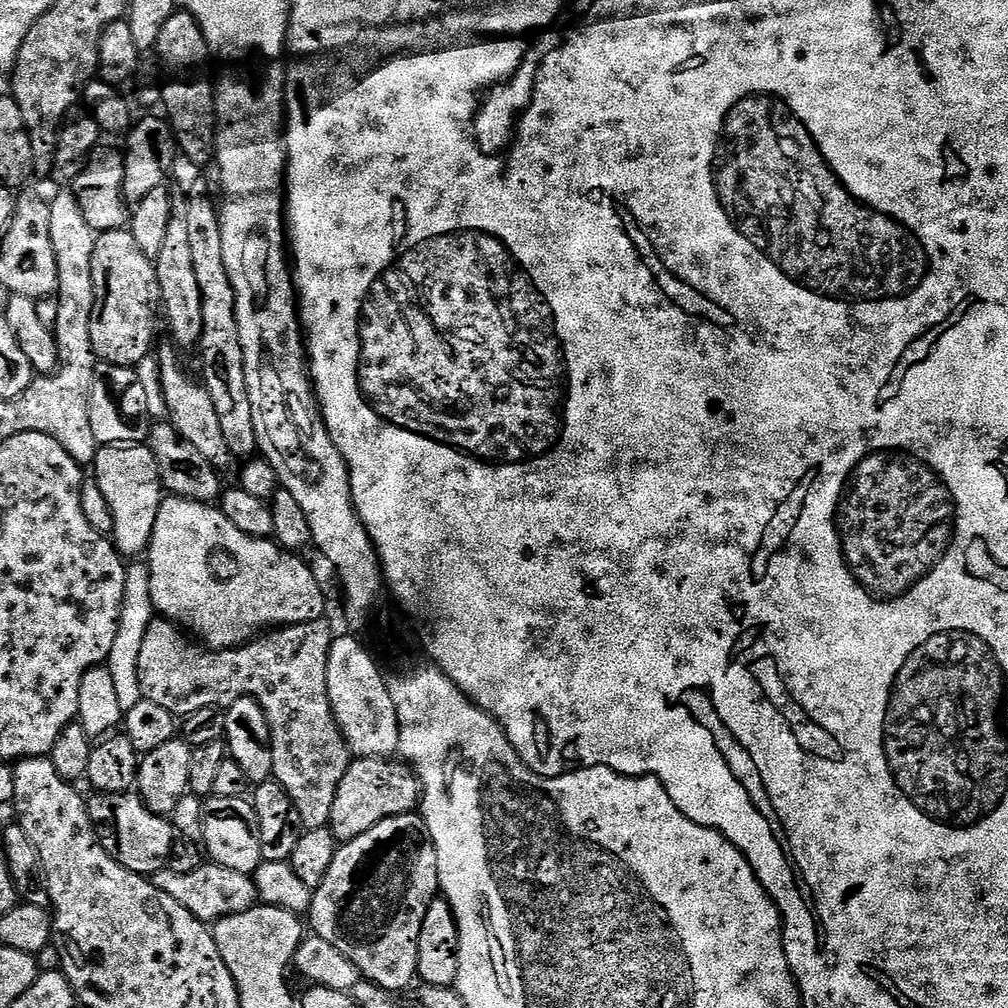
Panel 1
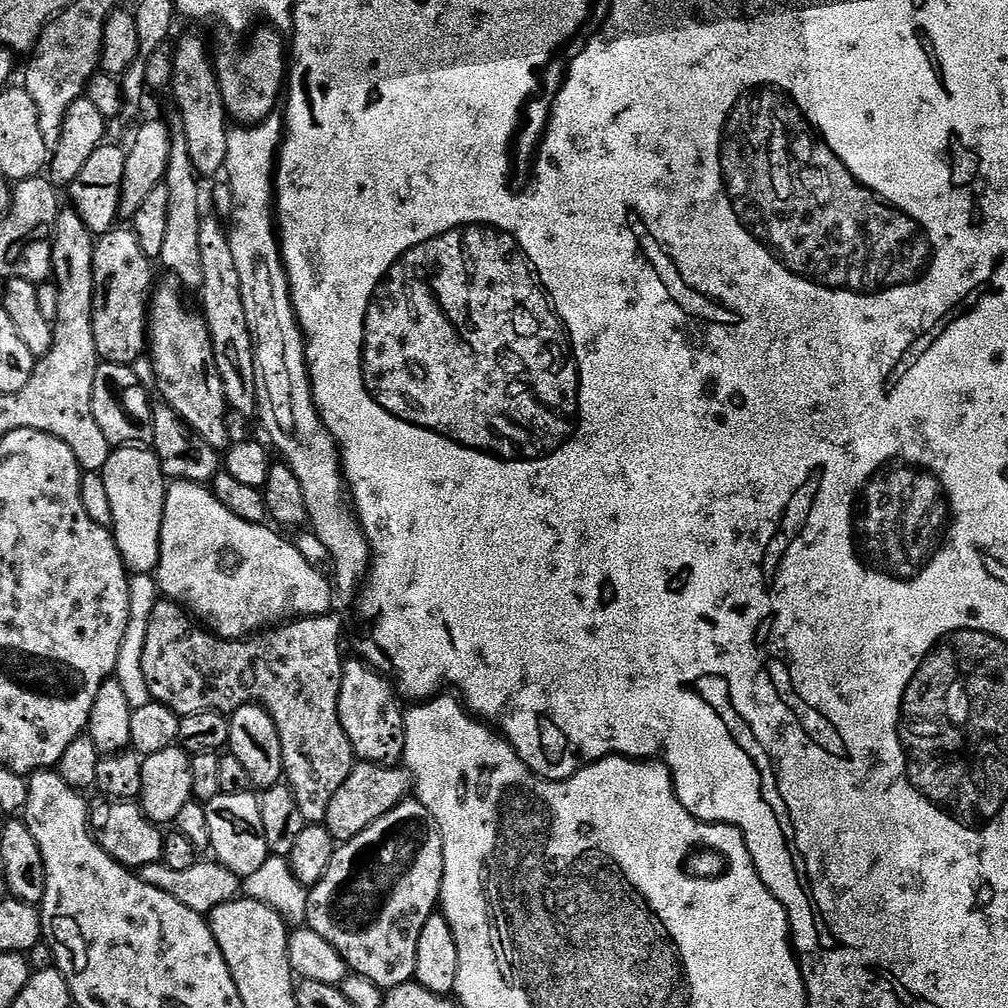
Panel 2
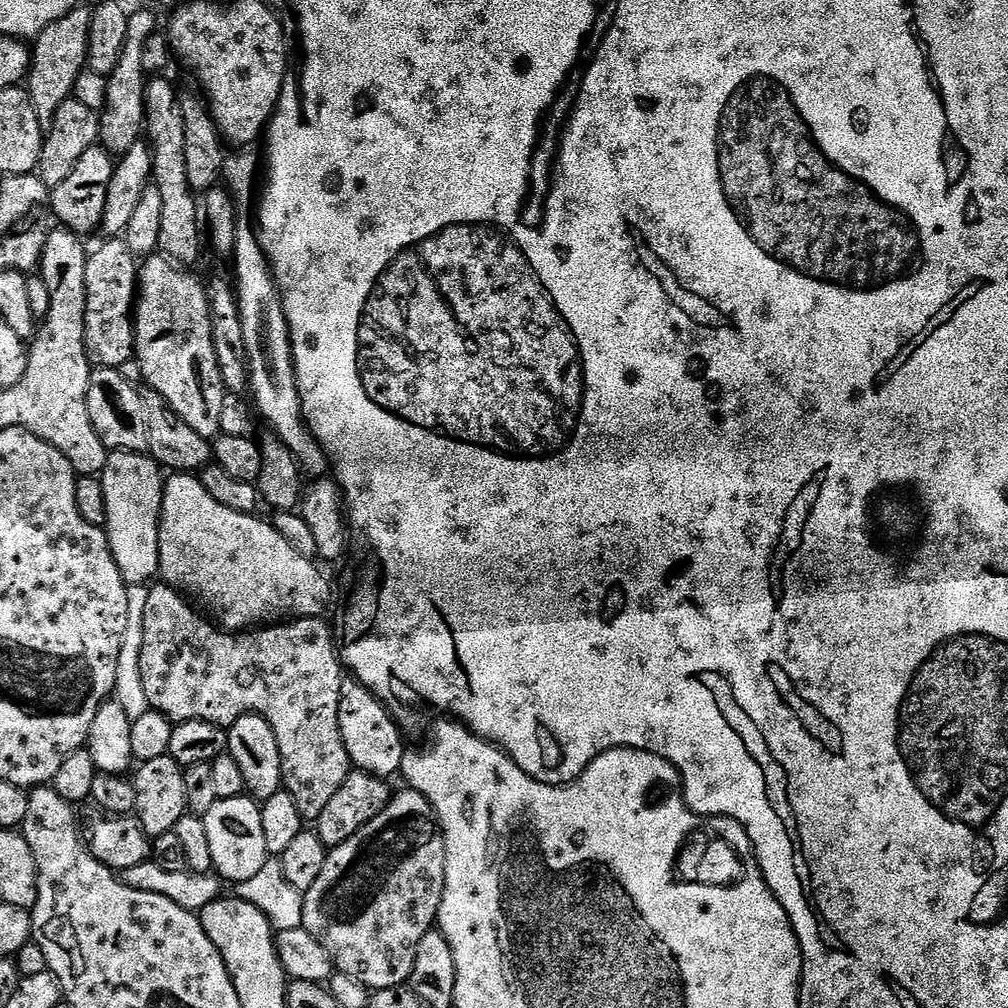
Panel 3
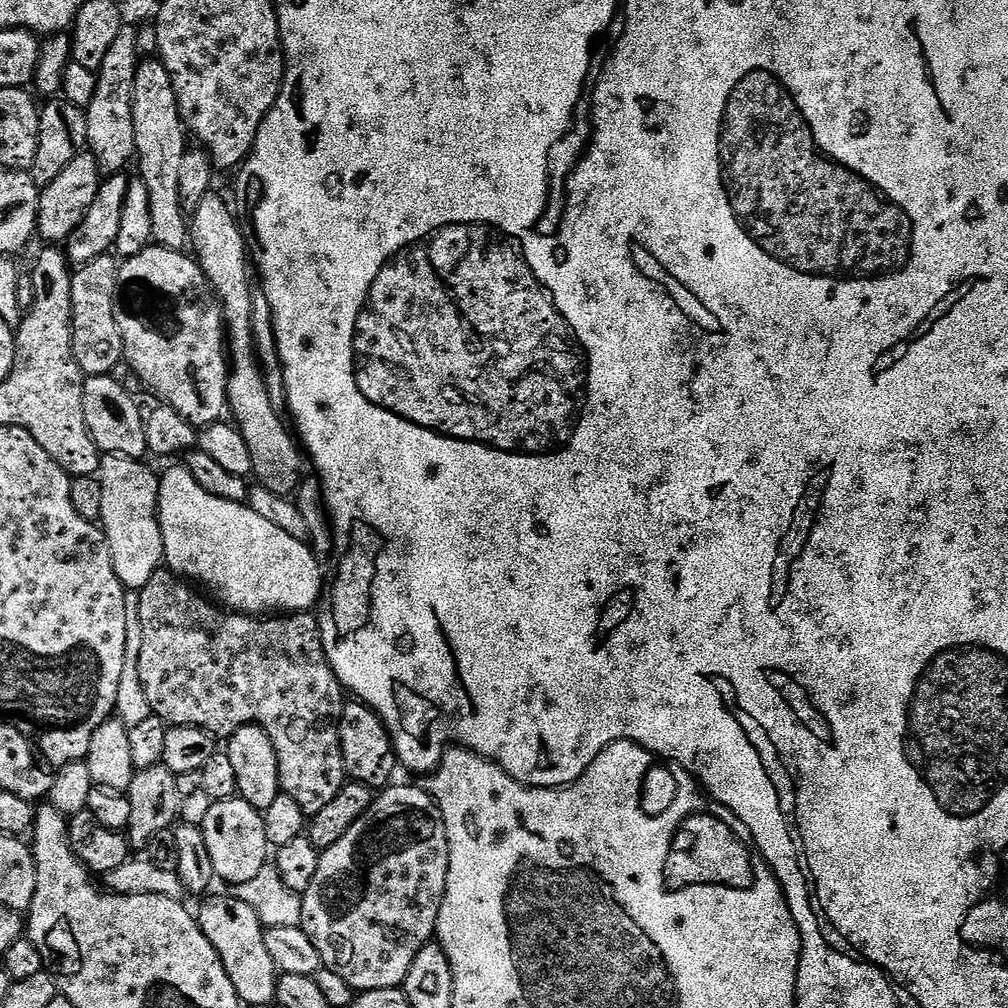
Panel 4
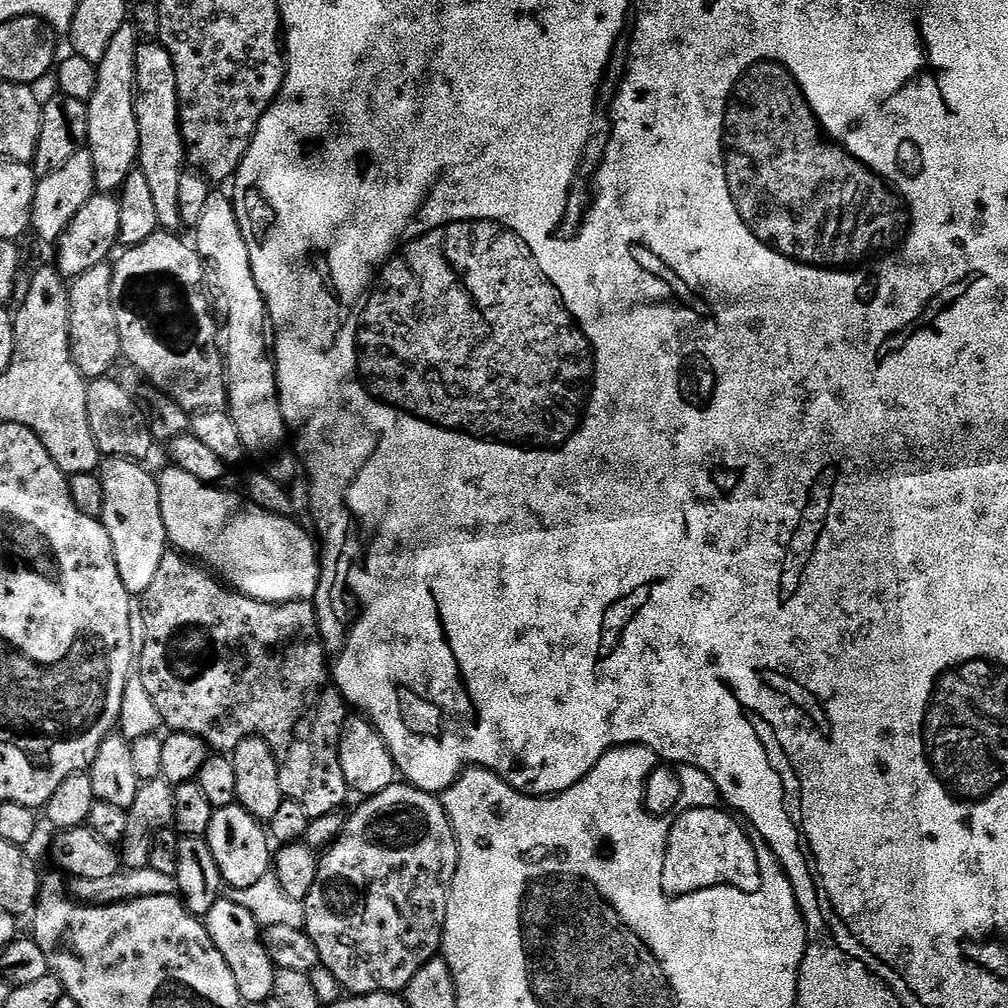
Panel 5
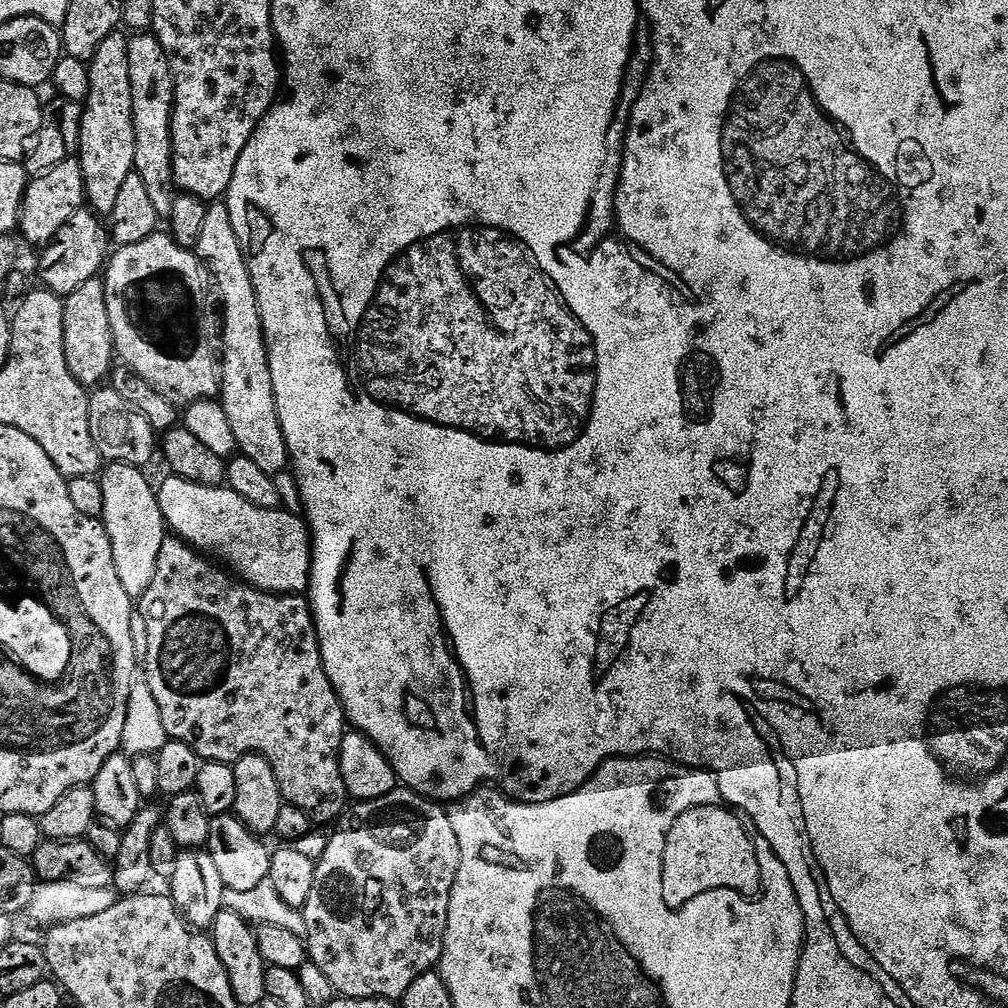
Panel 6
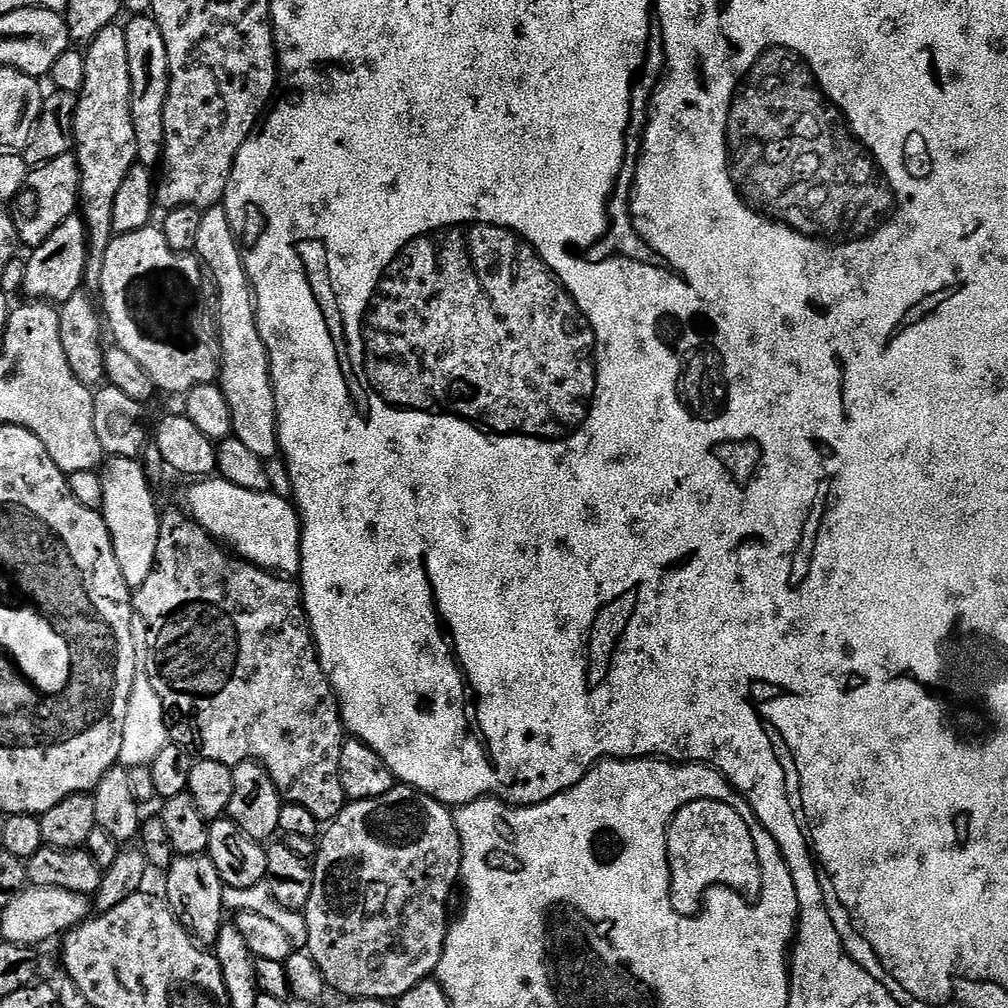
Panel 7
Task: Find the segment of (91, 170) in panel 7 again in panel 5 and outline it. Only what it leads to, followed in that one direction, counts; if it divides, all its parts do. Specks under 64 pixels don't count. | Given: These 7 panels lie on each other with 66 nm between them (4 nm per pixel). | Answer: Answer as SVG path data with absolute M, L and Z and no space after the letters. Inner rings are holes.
M129 22L114 34L110 47L102 57L102 62L96 65L98 86L89 98L88 108L88 137L86 150L90 158L94 158L94 182L96 192L100 194L119 193L126 178L137 167L140 151L138 150L138 122L136 121L136 50L138 47L138 33L135 23Z

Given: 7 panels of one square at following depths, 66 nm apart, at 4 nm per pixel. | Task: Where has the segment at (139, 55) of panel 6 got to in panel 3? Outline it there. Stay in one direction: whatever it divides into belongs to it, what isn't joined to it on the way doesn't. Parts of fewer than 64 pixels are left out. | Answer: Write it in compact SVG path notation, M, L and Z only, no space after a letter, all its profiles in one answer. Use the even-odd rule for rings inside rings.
M168 78L149 79L144 90L146 140L152 150L151 183L158 186L158 194L162 198L162 231L158 234L159 251L181 266L196 266L192 264L200 260L202 212L186 178L184 119L180 109L178 88L164 79Z

